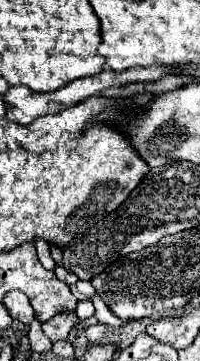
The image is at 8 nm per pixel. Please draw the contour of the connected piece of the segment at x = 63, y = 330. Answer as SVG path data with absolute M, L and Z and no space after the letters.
M62 310L60 314L56 314L48 322L44 322L42 330L50 338L50 342L54 344L58 340L66 340L76 322L78 322L78 316L72 310Z

